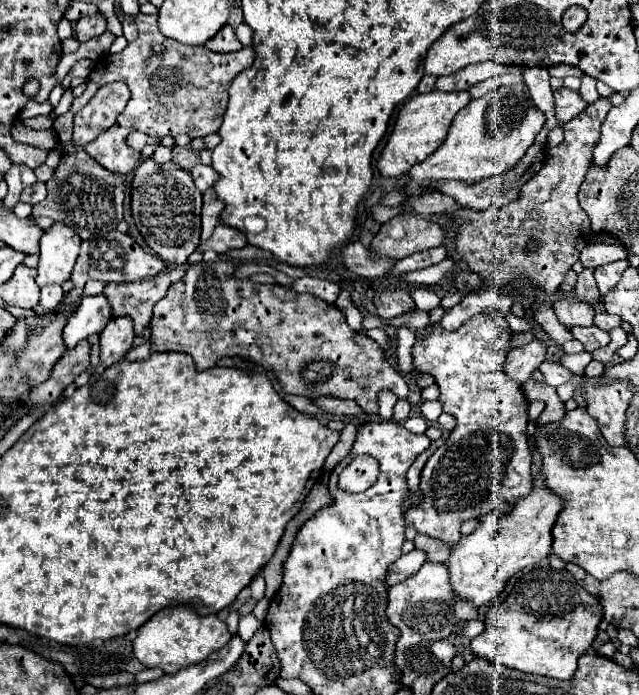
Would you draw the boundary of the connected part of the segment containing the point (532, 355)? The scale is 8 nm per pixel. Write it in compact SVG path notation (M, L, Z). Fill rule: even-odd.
M533 339L527 345L511 349L505 363L507 377L517 379L519 383L527 381L531 373L545 361L545 357L547 357L547 347L539 339Z

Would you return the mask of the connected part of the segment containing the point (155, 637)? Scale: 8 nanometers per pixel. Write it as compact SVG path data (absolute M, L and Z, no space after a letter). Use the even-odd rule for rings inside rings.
M169 607L155 613L145 625L137 629L133 653L145 667L159 667L163 673L173 675L183 667L203 661L213 651L223 649L229 641L231 633L217 615L199 617L191 607Z

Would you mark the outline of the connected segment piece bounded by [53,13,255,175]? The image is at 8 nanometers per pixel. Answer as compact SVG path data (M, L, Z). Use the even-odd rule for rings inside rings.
M139 13L135 21L139 27L139 37L133 43L129 43L121 51L121 55L109 55L107 63L101 65L101 69L103 67L105 69L101 73L93 73L93 77L89 79L89 89L85 89L81 97L75 97L71 109L65 115L59 115L53 123L59 145L63 147L61 149L63 155L83 149L91 159L99 161L99 165L103 165L107 171L123 173L123 175L127 175L129 171L135 169L135 165L141 163L141 155L137 155L137 151L133 151L127 145L127 135L133 131L143 131L147 135L161 135L161 137L165 135L175 137L175 135L185 133L193 139L205 137L209 133L217 133L223 121L223 113L227 111L227 97L229 97L227 91L235 75L245 71L255 59L253 47L245 47L241 51L225 55L225 53L211 53L207 47L191 47L175 39L167 39L157 29L157 15ZM153 43L165 45L165 53L155 55L151 51ZM111 81L123 81L131 91L131 99L125 111L121 113L117 123L107 133L99 135L93 143L85 147L71 145L73 115L91 101L93 93L101 85L111 83ZM217 105L219 105L219 113L217 113Z

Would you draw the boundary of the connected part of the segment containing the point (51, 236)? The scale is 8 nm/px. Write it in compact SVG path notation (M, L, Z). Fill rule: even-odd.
M55 223L39 241L39 267L37 267L37 285L61 285L71 277L75 259L79 255L79 235L63 223Z

